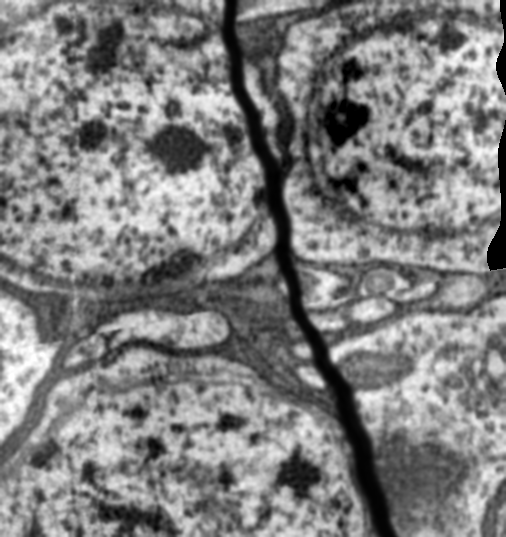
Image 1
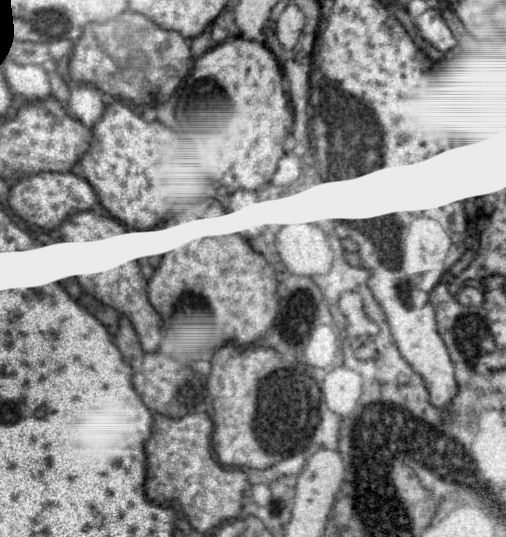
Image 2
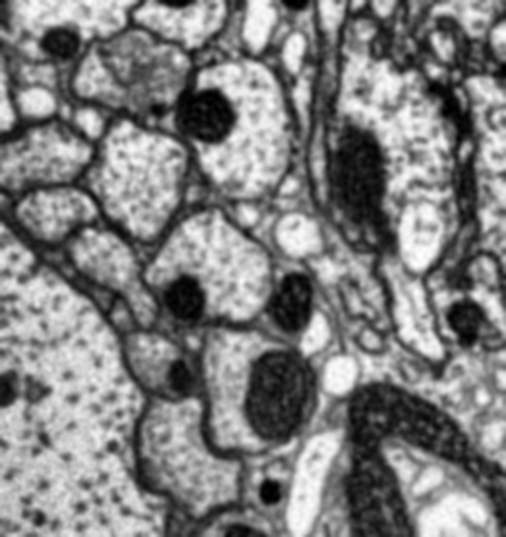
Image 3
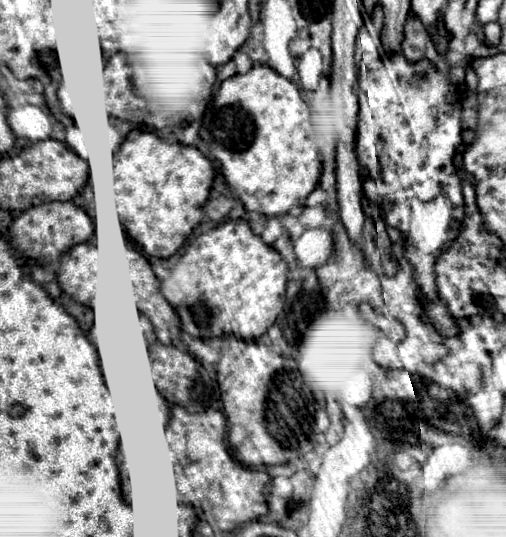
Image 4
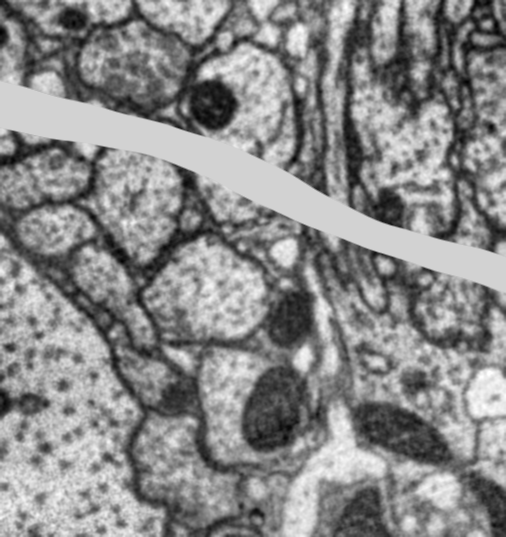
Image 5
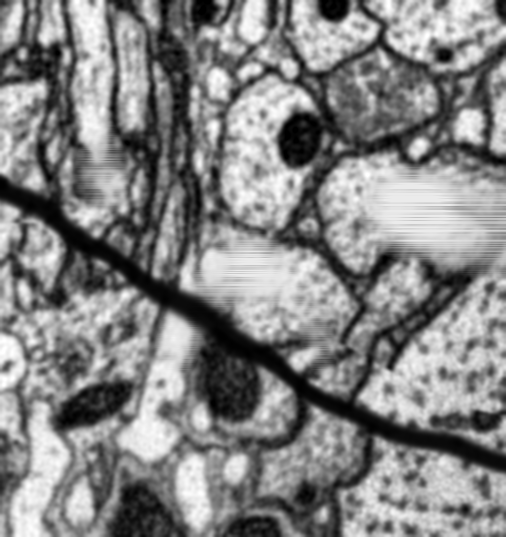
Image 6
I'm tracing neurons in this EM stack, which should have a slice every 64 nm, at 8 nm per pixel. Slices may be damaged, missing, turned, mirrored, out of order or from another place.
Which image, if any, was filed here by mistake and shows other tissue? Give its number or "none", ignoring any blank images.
1

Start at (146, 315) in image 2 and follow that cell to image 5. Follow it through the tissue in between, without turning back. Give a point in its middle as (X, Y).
(99, 273)

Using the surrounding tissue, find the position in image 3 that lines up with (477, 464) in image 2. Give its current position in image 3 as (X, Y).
(470, 440)

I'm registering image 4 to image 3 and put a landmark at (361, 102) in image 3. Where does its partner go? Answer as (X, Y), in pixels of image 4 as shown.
(375, 87)

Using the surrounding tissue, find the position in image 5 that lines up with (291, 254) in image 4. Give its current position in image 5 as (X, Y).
(267, 258)

